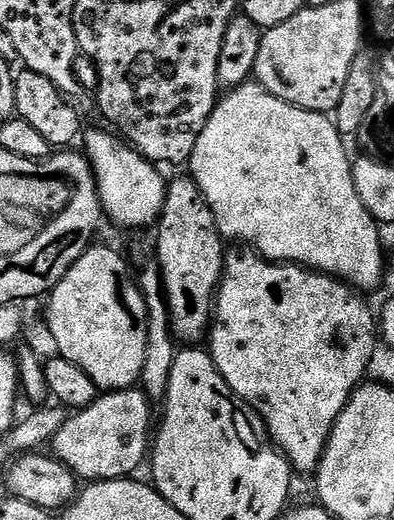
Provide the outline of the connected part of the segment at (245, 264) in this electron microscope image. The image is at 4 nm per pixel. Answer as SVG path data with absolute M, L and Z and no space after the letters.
M235 246L235 248L226 253L223 258L223 279L219 282L219 291L213 300L213 323L209 329L209 351L221 378L241 398L243 403L253 409L263 424L267 427L267 433L271 436L271 441L276 448L282 452L284 458L291 464L296 473L309 472L314 473L318 468L323 451L327 448L327 443L331 437L333 426L345 410L351 395L355 393L356 388L364 383L367 367L371 364L371 359L375 356L375 340L377 344L377 316L371 313L371 308L362 300L360 293L352 288L350 284L336 280L334 276L326 276L323 272L317 272L309 268L304 268L298 264L277 264L273 260L267 260L259 255L254 248L250 246Z

